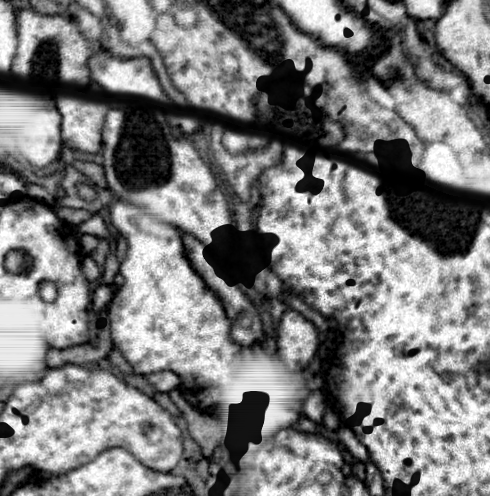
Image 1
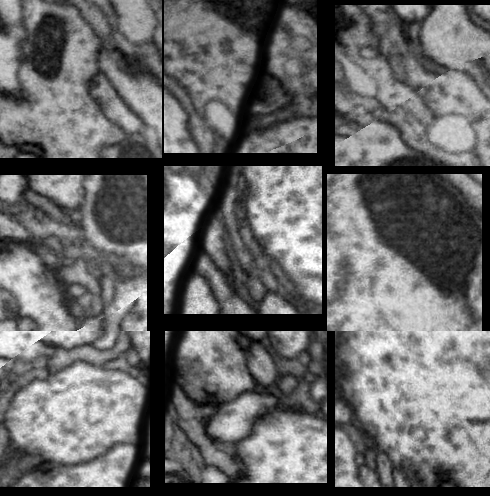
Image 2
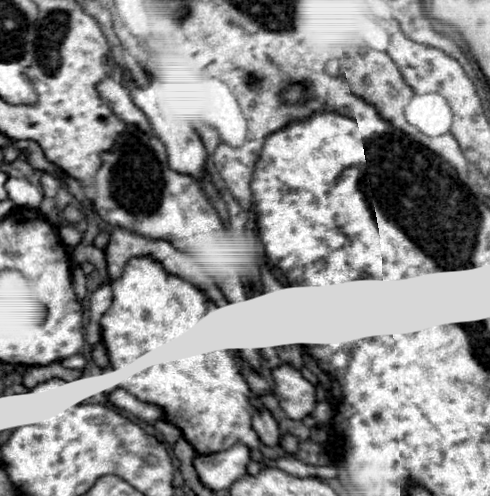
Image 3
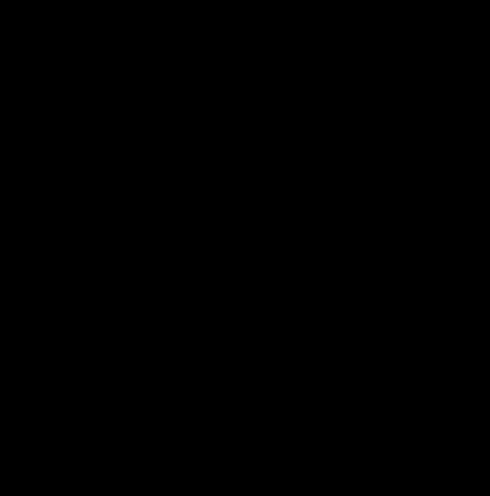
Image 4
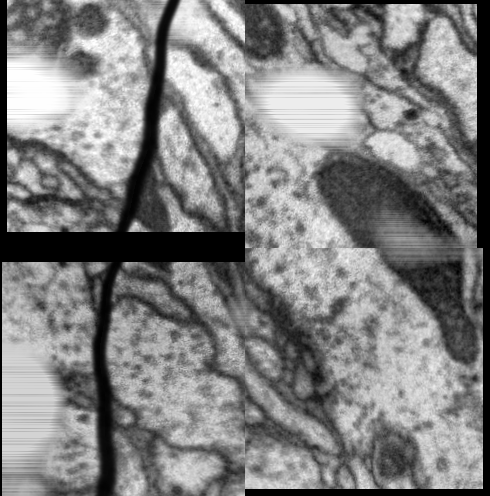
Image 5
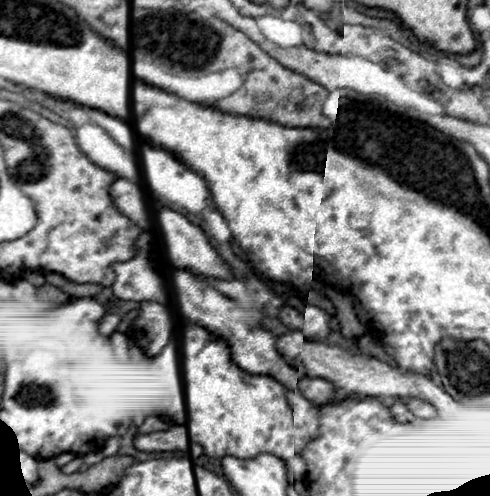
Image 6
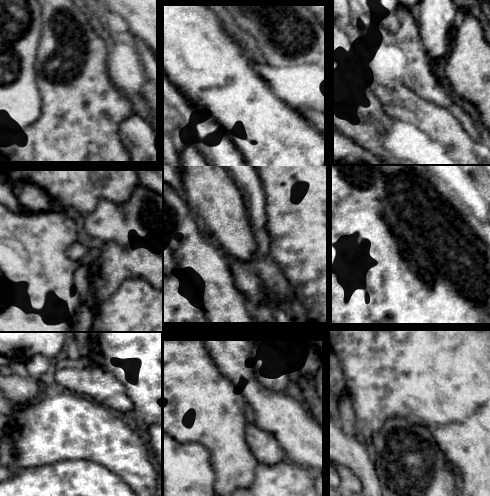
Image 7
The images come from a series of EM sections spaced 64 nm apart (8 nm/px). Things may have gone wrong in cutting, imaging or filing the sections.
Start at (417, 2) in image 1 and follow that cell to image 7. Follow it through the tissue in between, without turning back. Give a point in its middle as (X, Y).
(438, 8)

